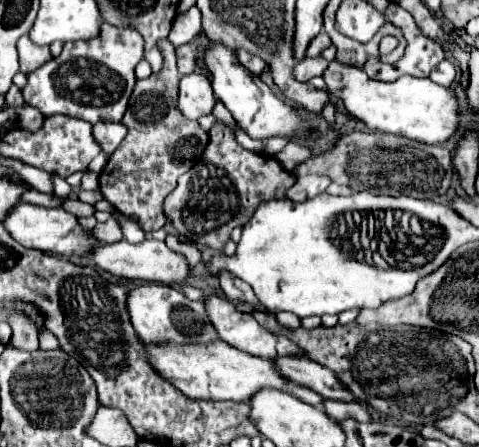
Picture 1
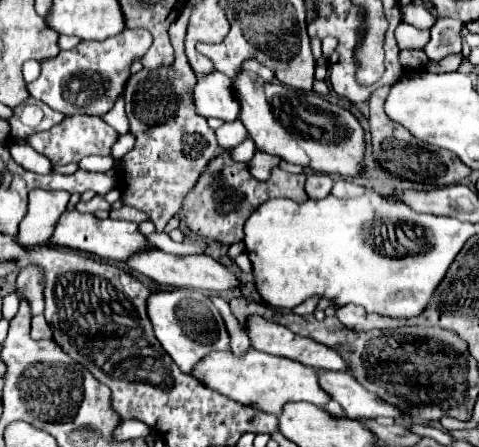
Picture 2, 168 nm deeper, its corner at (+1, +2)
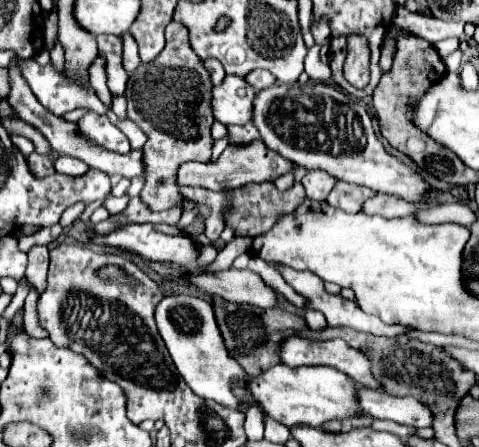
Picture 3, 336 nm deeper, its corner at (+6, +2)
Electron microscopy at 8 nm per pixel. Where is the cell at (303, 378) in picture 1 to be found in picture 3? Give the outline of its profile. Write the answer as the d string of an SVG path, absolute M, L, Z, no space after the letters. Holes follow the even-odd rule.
M360 386L356 398L360 410L370 418L384 418L414 428L432 426L432 412L428 412L428 408L412 396L396 398L382 390L370 390Z

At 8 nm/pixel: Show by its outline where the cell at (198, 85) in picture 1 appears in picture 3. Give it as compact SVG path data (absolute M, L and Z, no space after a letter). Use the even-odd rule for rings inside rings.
M226 76L220 86L212 88L212 114L218 122L230 124L246 124L252 116L252 86L238 78Z

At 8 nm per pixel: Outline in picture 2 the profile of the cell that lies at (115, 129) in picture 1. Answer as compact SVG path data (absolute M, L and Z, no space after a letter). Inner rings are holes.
M123 94L115 100L113 108L103 116L103 120L107 124L111 124L119 134L129 132L129 122L127 122L127 116L125 116L125 100L123 100Z

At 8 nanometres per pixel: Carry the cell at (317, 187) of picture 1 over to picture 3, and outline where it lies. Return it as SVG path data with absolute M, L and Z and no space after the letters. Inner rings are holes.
M310 170L302 178L302 184L306 188L306 196L308 198L312 198L312 200L326 200L330 190L336 184L336 178L328 176L326 172L320 172L320 170Z

